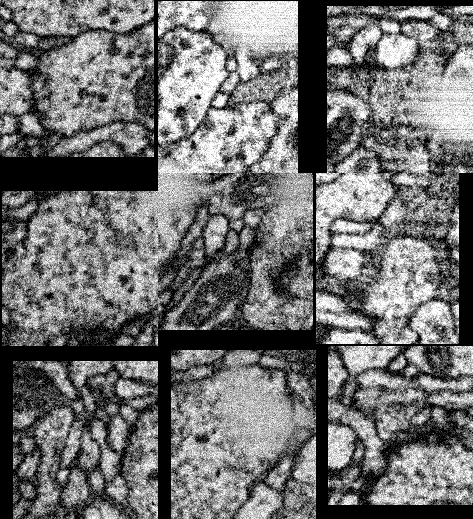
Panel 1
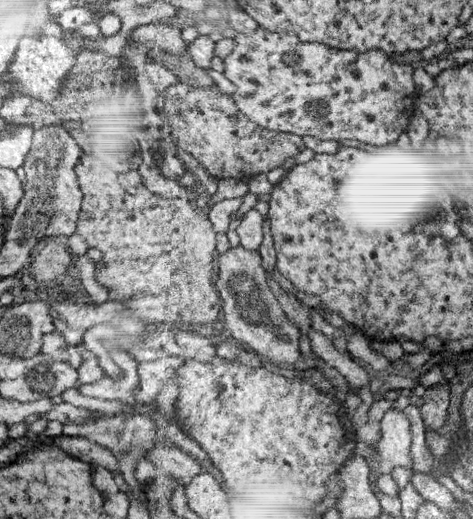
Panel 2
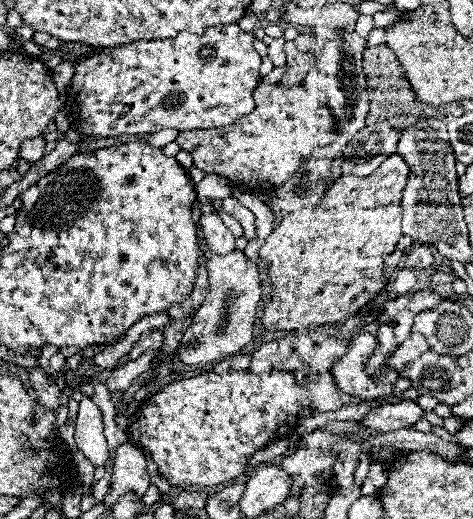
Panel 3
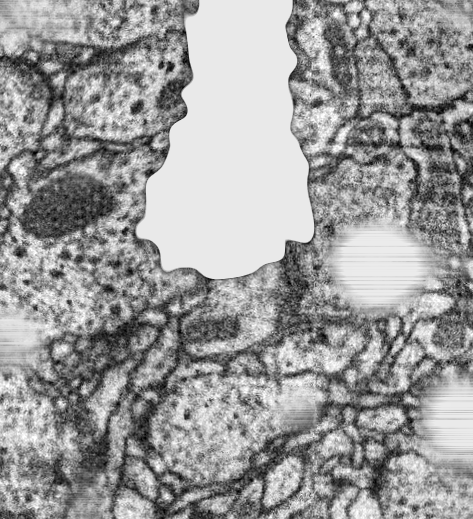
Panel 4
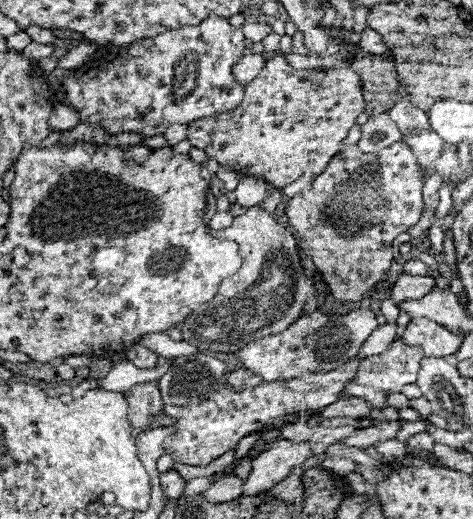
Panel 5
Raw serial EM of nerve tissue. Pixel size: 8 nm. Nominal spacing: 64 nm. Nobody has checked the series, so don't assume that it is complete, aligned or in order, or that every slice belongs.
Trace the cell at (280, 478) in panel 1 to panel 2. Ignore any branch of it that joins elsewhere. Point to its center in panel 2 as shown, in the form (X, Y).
(169, 459)

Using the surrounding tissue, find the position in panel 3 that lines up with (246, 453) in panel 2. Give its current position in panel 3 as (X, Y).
(221, 446)

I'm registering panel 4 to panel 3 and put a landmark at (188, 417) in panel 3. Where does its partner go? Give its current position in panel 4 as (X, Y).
(195, 421)

